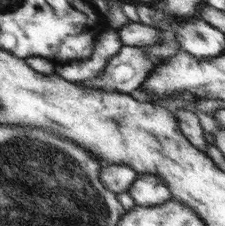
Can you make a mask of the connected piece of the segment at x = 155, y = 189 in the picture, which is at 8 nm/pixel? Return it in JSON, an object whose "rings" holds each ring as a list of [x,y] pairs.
{"rings":[[[141,174],[128,193],[139,206],[157,206],[172,198],[168,182],[156,174]]]}

